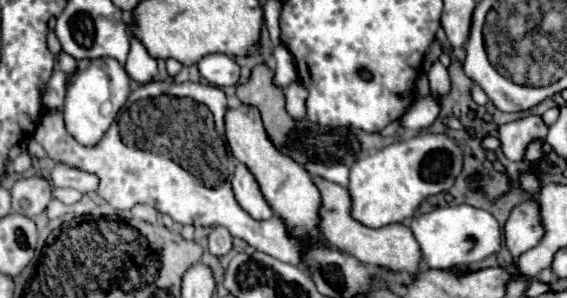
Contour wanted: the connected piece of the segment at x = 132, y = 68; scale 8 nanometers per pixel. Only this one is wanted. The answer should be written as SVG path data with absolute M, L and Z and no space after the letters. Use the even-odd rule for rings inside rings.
M134 36L130 40L130 56L128 56L128 62L126 62L126 72L132 80L136 80L140 84L150 82L158 72L156 60L148 54L144 44Z

